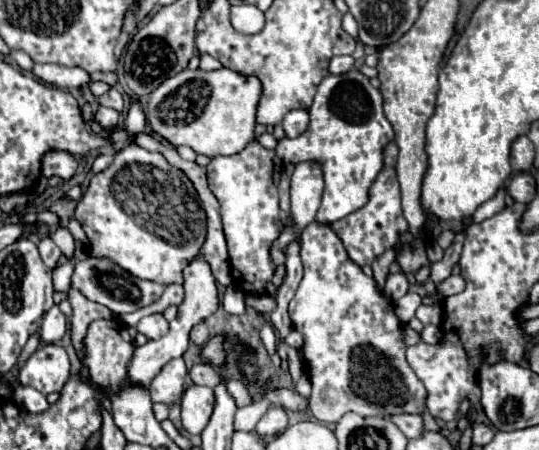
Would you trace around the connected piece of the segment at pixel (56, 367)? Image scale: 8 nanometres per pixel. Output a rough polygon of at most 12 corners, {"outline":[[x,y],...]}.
{"outline":[[41,344],[21,366],[19,382],[43,396],[61,392],[69,356]]}

